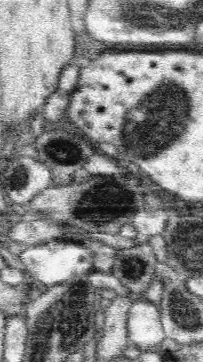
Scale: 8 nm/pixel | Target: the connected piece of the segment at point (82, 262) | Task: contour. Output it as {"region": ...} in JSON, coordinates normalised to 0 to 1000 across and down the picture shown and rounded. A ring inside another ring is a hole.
{"region":[[[246,660],[133,680],[89,715],[138,771],[187,771],[217,787],[276,787],[365,760],[443,754],[463,707],[394,669]]]}

